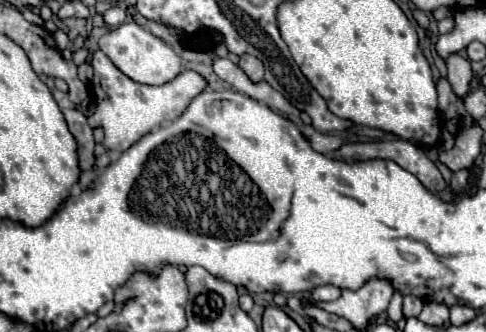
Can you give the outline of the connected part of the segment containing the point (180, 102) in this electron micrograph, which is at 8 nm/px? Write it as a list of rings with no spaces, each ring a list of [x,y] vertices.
[[[101,50],[91,54],[91,66],[95,70],[89,82],[91,100],[95,96],[95,112],[87,116],[91,128],[105,132],[103,146],[109,150],[127,150],[143,134],[151,132],[165,120],[177,120],[189,106],[189,102],[207,86],[205,78],[193,70],[183,70],[175,80],[161,86],[147,86],[125,76]]]

